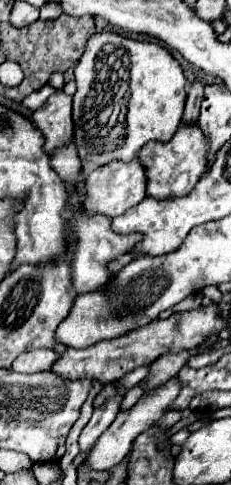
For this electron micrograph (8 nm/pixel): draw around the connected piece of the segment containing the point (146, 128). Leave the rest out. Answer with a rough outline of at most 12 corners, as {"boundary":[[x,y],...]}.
{"boundary":[[94,33],[74,67],[86,165],[170,141],[186,77],[158,43]]}

